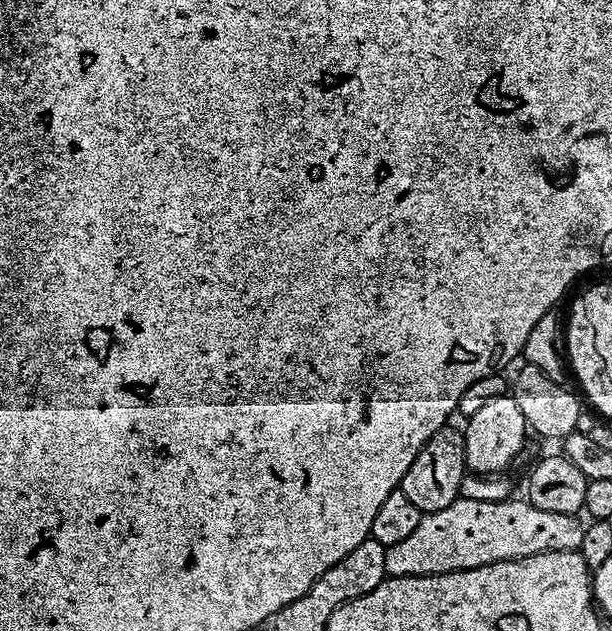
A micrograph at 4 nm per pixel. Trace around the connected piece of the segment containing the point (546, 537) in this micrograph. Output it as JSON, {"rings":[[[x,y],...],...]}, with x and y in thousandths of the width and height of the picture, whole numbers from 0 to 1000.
{"rings":[[[845,786],[825,789],[822,796],[797,792],[765,792],[750,788],[732,805],[719,805],[704,815],[691,813],[686,830],[654,862],[631,867],[631,906],[636,914],[699,913],[725,906],[752,906],[765,900],[784,900],[797,894],[810,894],[824,887],[843,887],[876,881],[889,875],[915,875],[917,872],[949,873],[958,834],[944,815],[922,811],[889,811],[889,805],[876,805],[863,792]]]}

